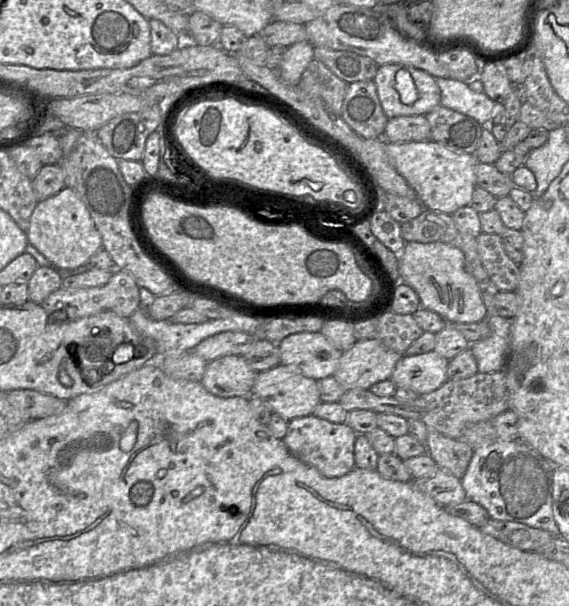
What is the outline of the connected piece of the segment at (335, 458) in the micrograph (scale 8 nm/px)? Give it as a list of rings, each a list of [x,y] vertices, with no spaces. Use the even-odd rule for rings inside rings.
[[[314,415],[295,418],[288,423],[288,430],[282,439],[289,451],[302,462],[310,465],[328,478],[342,477],[355,468],[354,445],[358,434],[346,423],[332,423]]]

